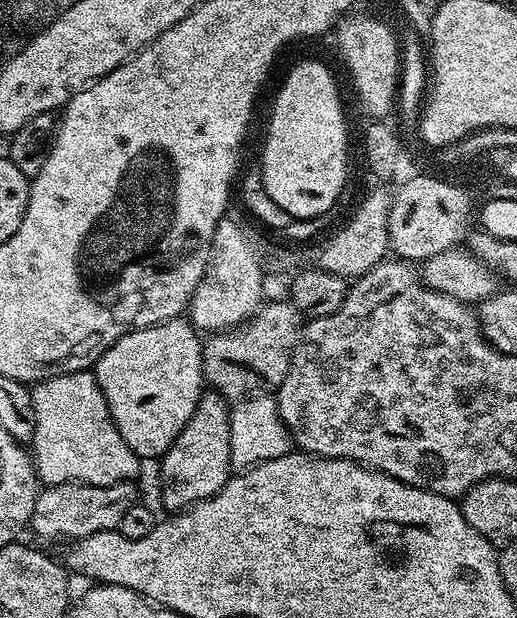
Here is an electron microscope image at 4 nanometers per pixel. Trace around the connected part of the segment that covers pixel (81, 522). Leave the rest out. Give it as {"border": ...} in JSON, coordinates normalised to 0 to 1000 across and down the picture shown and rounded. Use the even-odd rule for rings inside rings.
{"border":[[[257,782],[217,786],[176,783],[101,783],[74,798],[74,811],[58,840],[56,853],[81,874],[128,874],[141,877],[170,871],[170,864],[217,861],[226,856],[232,838],[269,807]]]}

